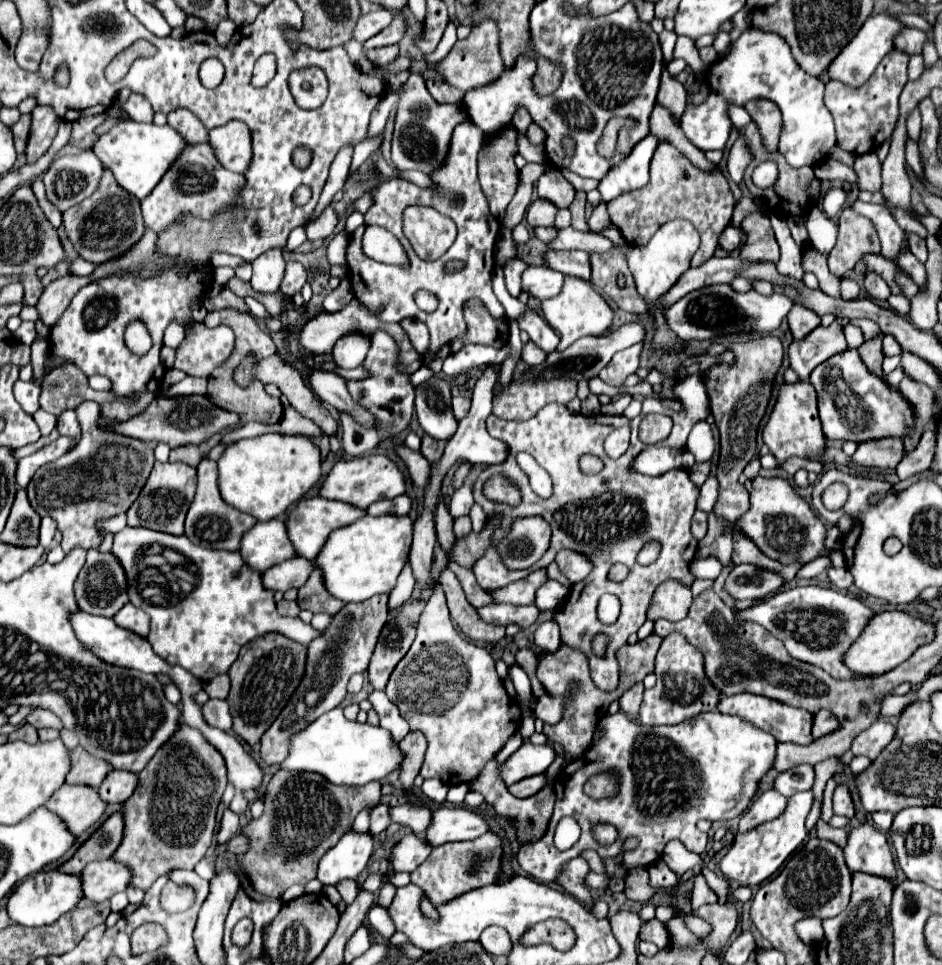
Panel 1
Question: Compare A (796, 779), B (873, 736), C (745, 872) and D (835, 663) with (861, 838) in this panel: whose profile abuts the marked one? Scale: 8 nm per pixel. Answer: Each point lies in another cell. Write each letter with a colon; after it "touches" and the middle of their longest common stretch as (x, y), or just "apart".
A: apart
B: apart
C: apart
D: apart

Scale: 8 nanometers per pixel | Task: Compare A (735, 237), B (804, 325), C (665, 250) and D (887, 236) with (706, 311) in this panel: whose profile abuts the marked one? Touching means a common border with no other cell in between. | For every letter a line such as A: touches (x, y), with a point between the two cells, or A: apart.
A: apart
B: touches (789, 310)
C: touches (670, 327)
D: apart

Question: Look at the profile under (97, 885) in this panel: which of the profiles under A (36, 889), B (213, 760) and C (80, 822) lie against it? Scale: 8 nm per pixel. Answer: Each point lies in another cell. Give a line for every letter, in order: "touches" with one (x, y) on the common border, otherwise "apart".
A: touches (81, 886)
B: touches (125, 867)
C: apart

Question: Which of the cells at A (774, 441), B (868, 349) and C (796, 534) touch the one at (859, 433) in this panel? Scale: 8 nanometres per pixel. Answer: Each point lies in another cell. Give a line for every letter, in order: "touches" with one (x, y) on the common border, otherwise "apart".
A: touches (817, 409)
B: touches (866, 365)
C: apart

